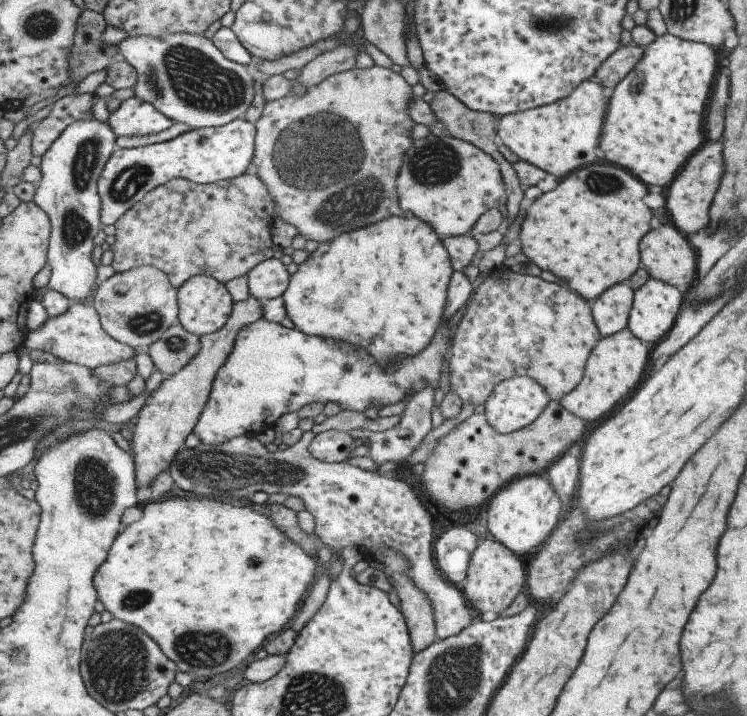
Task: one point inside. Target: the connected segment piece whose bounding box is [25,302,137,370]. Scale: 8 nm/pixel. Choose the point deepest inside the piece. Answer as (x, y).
(79, 337)

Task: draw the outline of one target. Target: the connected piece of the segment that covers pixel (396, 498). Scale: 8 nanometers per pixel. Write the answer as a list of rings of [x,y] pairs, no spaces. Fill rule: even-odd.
[[[305,432],[301,442],[279,452],[269,452],[255,436],[235,438],[219,446],[201,444],[179,452],[179,458],[169,472],[177,488],[203,498],[215,498],[219,494],[239,494],[241,498],[251,498],[257,492],[301,498],[307,512],[315,518],[315,534],[323,546],[335,550],[337,556],[347,546],[357,546],[365,556],[395,550],[407,558],[407,576],[419,586],[433,608],[437,638],[447,640],[451,636],[459,636],[459,632],[471,624],[475,612],[467,604],[463,592],[453,584],[447,584],[445,578],[441,578],[441,572],[435,570],[431,556],[431,516],[423,510],[413,490],[405,482],[393,480],[391,476],[365,472],[345,462],[327,464],[315,460],[309,450],[313,438],[317,438],[315,432]]]

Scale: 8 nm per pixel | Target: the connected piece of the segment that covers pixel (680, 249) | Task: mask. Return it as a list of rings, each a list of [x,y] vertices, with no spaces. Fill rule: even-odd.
[[[661,224],[657,228],[651,228],[641,240],[639,240],[639,258],[641,258],[641,266],[649,272],[651,278],[667,282],[679,290],[687,290],[691,278],[695,276],[695,268],[693,268],[693,258],[695,254],[693,248],[687,244],[689,240],[685,240],[681,236],[679,230],[675,230],[671,224]]]

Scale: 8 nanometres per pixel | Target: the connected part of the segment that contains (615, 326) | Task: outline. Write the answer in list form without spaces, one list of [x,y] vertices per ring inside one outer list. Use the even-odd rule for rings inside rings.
[[[627,280],[607,288],[599,298],[595,298],[595,302],[591,304],[591,314],[601,338],[615,336],[617,332],[623,332],[627,328],[631,304],[633,290]]]

